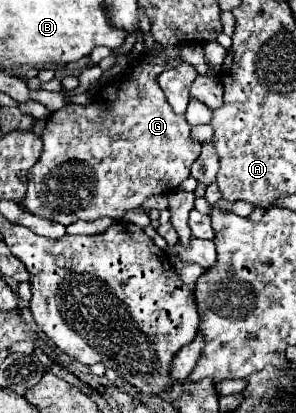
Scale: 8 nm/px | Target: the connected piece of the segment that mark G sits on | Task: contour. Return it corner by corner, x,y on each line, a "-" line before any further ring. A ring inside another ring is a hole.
144,33
144,51
130,61
118,81
108,83
98,93
98,101
92,101
90,107
68,103
48,117
42,133
44,151
28,173
28,193
22,203
30,213
62,225
70,225
78,219
94,221
100,217
120,221
128,211
148,213
142,207
148,197
168,193
190,177
190,167
198,159
202,147
190,139
192,127
184,115
174,113
158,85
158,75
166,69
178,67
182,59
162,59
156,55
160,49
162,47
154,41
154,37

